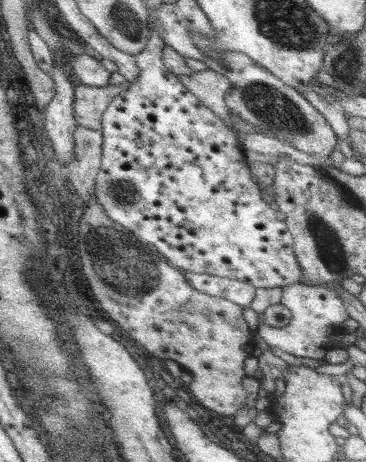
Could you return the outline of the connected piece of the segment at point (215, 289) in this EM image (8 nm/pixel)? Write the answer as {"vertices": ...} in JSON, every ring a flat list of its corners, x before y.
{"vertices":[[184,271,188,283,212,297,220,297,238,305,240,308,250,308,250,304,254,301,256,288,253,285,248,285,243,281,216,277,204,273,188,273]]}

